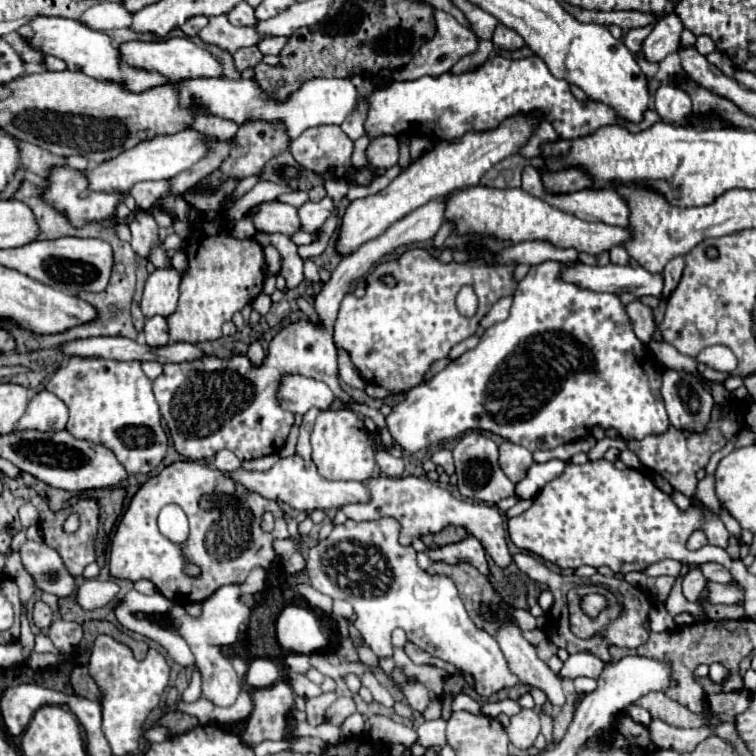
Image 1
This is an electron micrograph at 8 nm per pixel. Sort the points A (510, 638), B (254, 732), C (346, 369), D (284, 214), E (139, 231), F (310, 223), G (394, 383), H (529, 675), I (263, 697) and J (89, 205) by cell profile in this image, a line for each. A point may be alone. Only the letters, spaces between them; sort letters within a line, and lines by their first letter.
A H
B I
C
D
E
F
G
J

